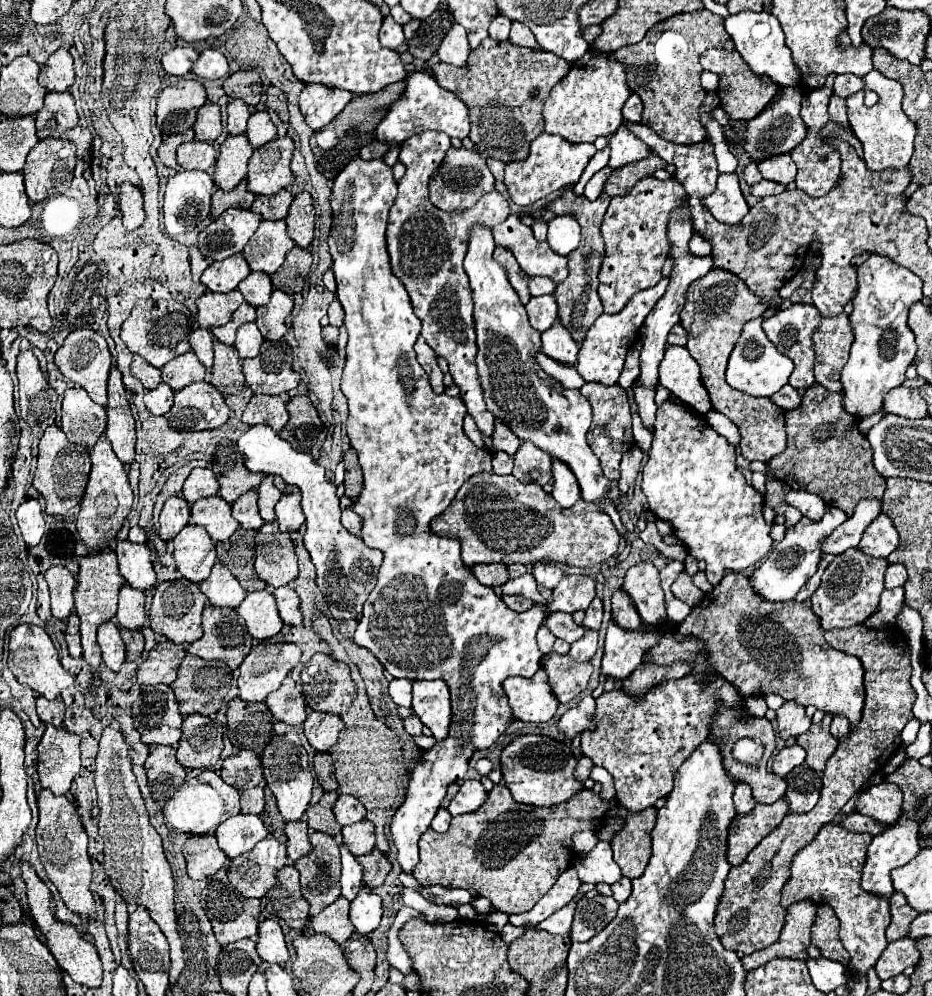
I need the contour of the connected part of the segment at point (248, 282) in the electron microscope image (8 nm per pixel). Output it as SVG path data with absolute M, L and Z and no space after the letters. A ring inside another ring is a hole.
M254 271L250 273L240 285L238 285L240 293L244 295L244 299L254 305L254 307L260 307L260 305L266 305L266 301L270 301L270 295L274 291L272 287L272 281L270 281L270 275L268 273L262 273L262 271Z

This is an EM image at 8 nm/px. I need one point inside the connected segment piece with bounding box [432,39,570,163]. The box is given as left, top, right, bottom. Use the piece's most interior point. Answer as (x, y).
(504, 86)

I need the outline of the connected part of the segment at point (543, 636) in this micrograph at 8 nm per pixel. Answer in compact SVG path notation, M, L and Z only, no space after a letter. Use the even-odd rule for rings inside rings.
M544 617L544 621L542 621L542 627L540 627L540 631L538 631L538 645L540 645L540 651L542 653L550 653L553 649L554 639L556 637L550 633L550 629L546 626L547 617Z

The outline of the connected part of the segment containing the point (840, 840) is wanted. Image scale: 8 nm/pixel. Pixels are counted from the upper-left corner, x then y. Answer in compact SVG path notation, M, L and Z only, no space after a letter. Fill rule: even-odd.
M834 823L824 825L818 835L794 855L790 879L784 885L780 899L784 909L794 901L812 899L814 903L828 903L836 911L840 919L840 939L850 953L848 967L854 975L866 975L888 945L884 931L890 923L890 905L886 899L870 895L860 887L860 871L870 841L872 837L868 833L852 833Z

